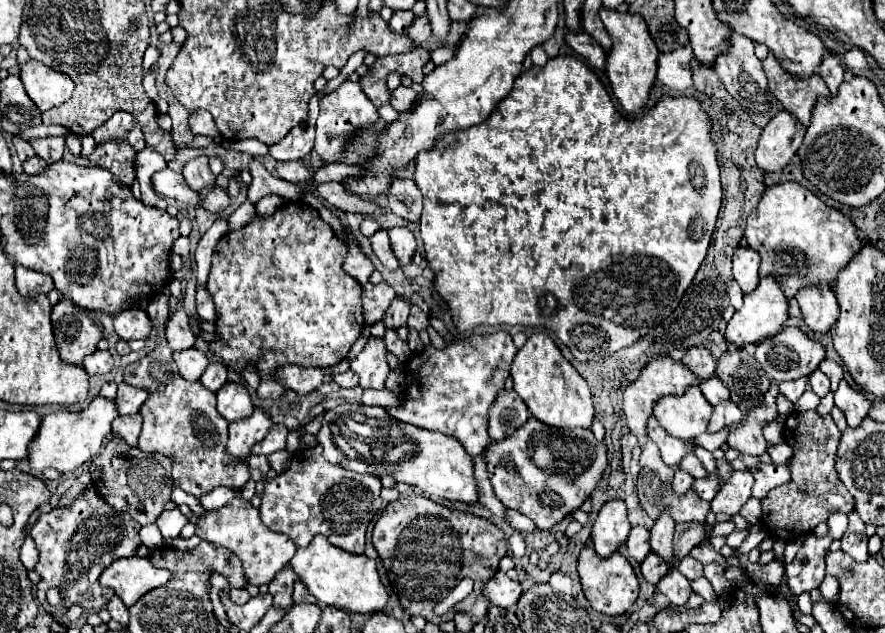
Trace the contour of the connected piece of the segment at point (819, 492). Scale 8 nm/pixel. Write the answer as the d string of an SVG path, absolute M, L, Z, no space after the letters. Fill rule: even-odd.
M817 410L789 414L785 420L785 442L793 448L793 456L787 464L791 482L773 488L767 498L761 500L763 524L771 538L797 540L799 536L812 533L817 524L826 522L835 510L853 510L853 496L845 490L833 468L839 438L841 432L831 414L821 416ZM801 490L807 490L807 494L801 494Z

